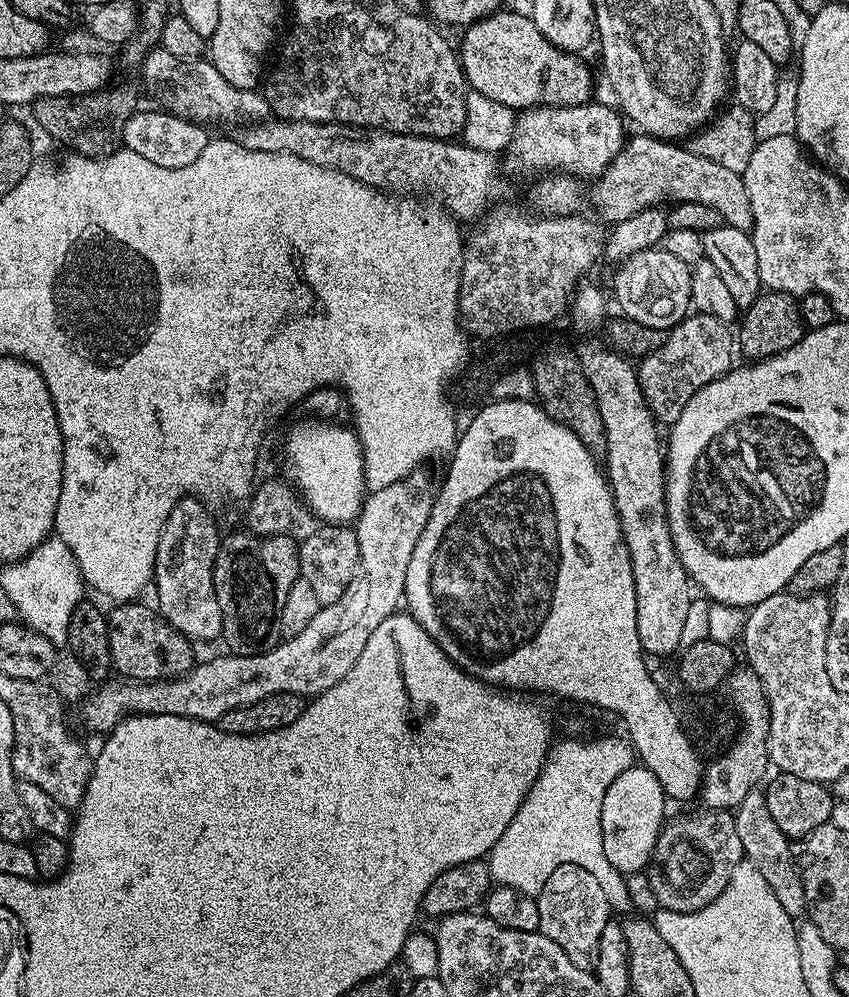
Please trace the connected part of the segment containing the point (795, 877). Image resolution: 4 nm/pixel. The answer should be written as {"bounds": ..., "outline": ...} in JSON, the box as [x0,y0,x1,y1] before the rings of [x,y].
{"bounds":[733,788,807,920],"outline":[[[755,788],[746,794],[738,808],[735,809],[733,820],[735,830],[738,831],[738,840],[742,843],[745,859],[754,862],[755,868],[766,879],[766,884],[773,890],[775,898],[786,914],[794,920],[802,917],[807,911],[805,902],[805,887],[797,866],[794,850],[790,848],[789,837],[782,834],[766,807],[766,800],[761,789]]]}

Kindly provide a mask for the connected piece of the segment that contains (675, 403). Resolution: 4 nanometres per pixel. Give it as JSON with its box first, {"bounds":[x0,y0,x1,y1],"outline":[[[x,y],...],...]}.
{"bounds":[638,312,734,426],"outline":[[[705,312],[689,314],[671,328],[662,346],[638,364],[640,389],[644,401],[661,425],[670,426],[686,410],[686,402],[719,376],[724,376],[733,367],[734,332],[727,323]]]}

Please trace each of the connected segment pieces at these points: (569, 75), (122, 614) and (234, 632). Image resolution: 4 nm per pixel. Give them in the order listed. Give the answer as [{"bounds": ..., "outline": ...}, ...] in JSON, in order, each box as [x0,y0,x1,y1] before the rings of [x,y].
[{"bounds":[458,10,594,110],"outline":[[[498,10],[486,18],[475,20],[473,24],[469,24],[463,29],[464,41],[462,41],[461,44],[458,44],[458,55],[460,57],[460,66],[464,69],[464,79],[467,87],[471,89],[472,92],[482,94],[486,98],[490,98],[494,102],[498,102],[502,106],[506,106],[513,110],[523,110],[525,108],[534,108],[537,106],[546,108],[565,108],[566,106],[578,106],[579,104],[589,103],[594,96],[594,88],[592,92],[592,72],[582,61],[580,61],[581,57],[571,52],[563,52],[561,48],[551,44],[542,34],[542,30],[538,30],[538,26],[534,26],[531,15],[524,13],[523,16],[520,12],[504,11],[505,10]]]},{"bounds":[107,602,194,680],"outline":[[[120,602],[113,612],[107,613],[113,669],[130,680],[175,680],[185,676],[194,666],[193,641],[183,636],[155,607],[147,608],[140,603]]]},{"bounds":[212,530,301,656],"outline":[[[249,530],[232,532],[223,537],[214,562],[212,581],[214,594],[218,598],[218,610],[222,614],[220,636],[228,643],[227,651],[233,656],[254,656],[261,650],[276,647],[282,639],[279,629],[282,618],[282,606],[286,606],[286,594],[290,586],[301,579],[300,549],[291,536],[257,536]]]}]

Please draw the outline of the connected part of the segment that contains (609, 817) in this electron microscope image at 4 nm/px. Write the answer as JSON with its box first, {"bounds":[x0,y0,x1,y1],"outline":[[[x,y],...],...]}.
{"bounds":[602,766,666,873],"outline":[[[634,766],[610,782],[606,798],[602,798],[602,847],[606,849],[606,858],[610,858],[610,866],[614,866],[617,873],[644,872],[649,867],[656,839],[666,823],[664,804],[666,797],[662,782],[658,782],[646,767]]]}

